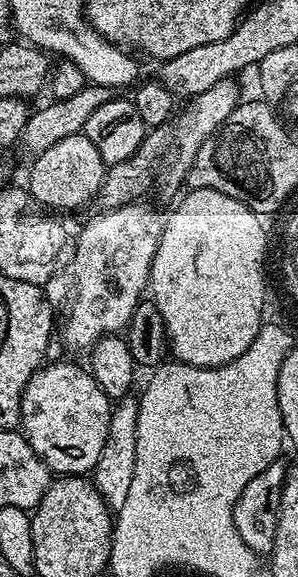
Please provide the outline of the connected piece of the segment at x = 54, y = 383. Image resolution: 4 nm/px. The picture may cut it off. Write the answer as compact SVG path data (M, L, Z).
M49 362L37 369L21 395L20 431L39 454L50 473L79 476L92 473L107 439L108 394L95 382L92 372L77 364Z

